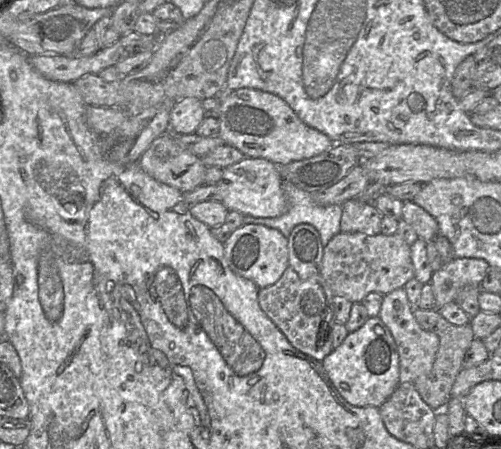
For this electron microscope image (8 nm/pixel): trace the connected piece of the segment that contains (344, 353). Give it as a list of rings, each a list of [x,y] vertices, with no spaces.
[[[368,317],[357,330],[349,332],[342,344],[321,362],[329,380],[352,406],[379,408],[399,385],[399,355],[388,327],[376,317]]]

